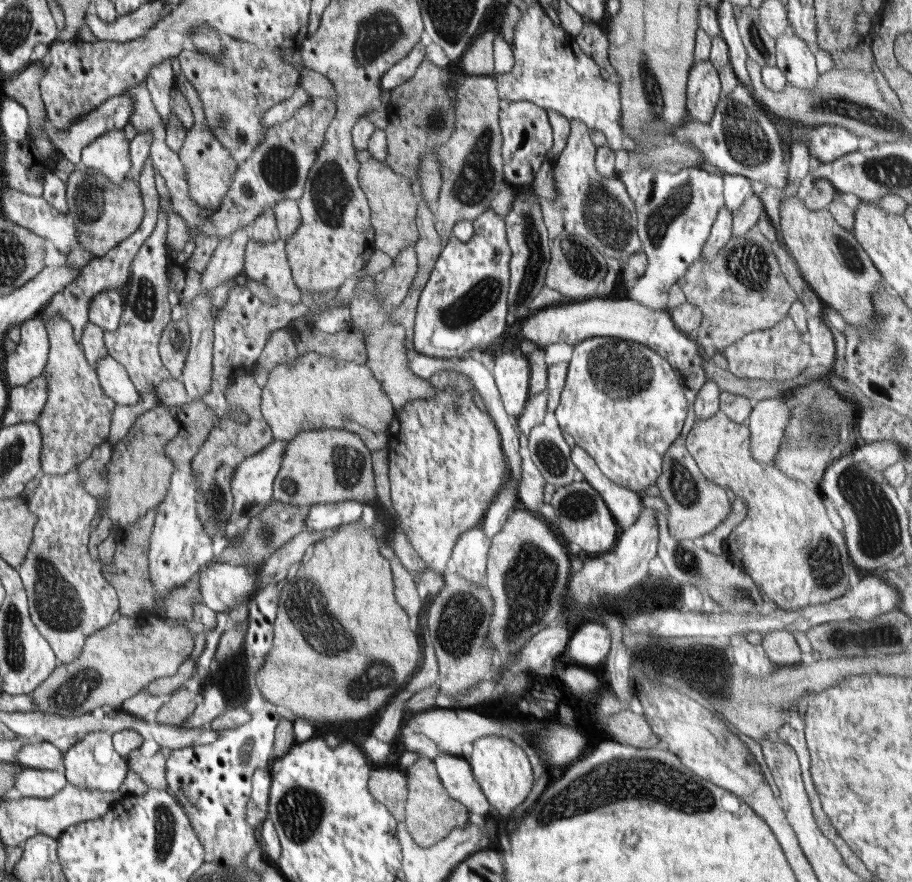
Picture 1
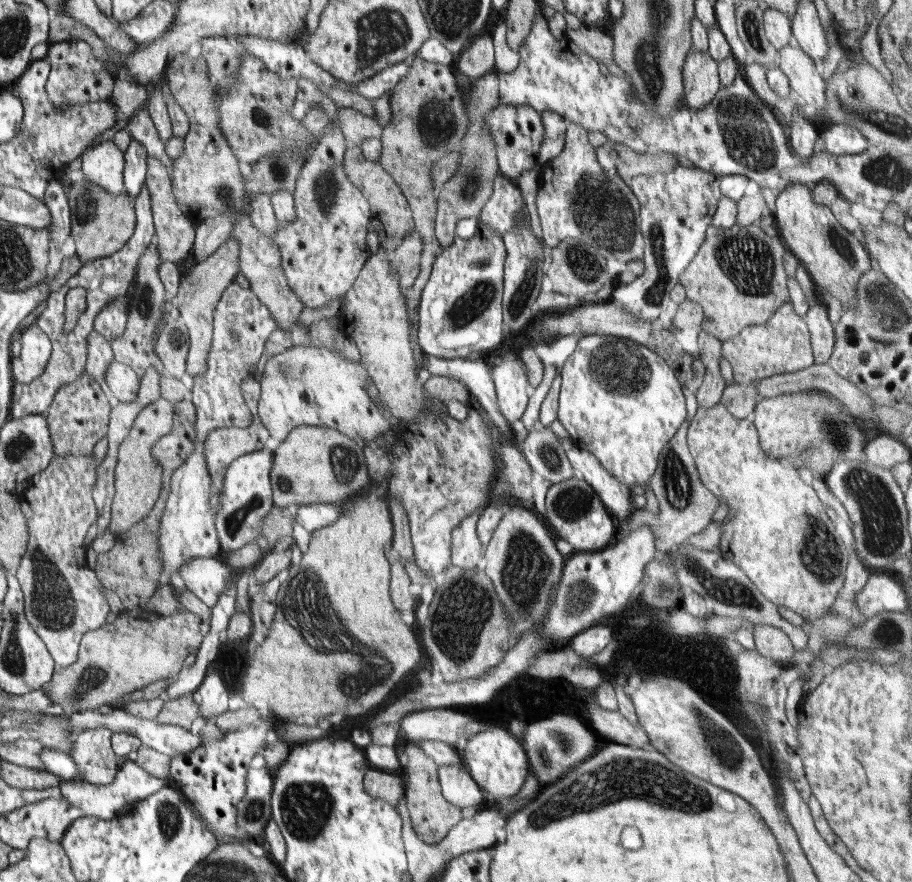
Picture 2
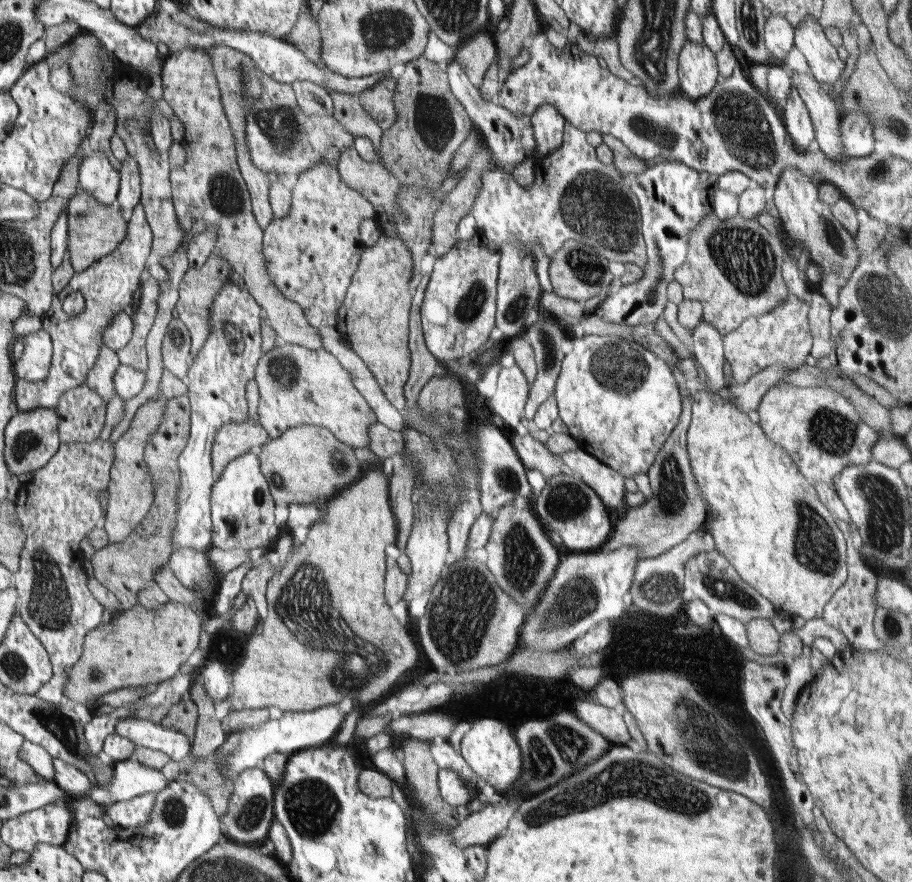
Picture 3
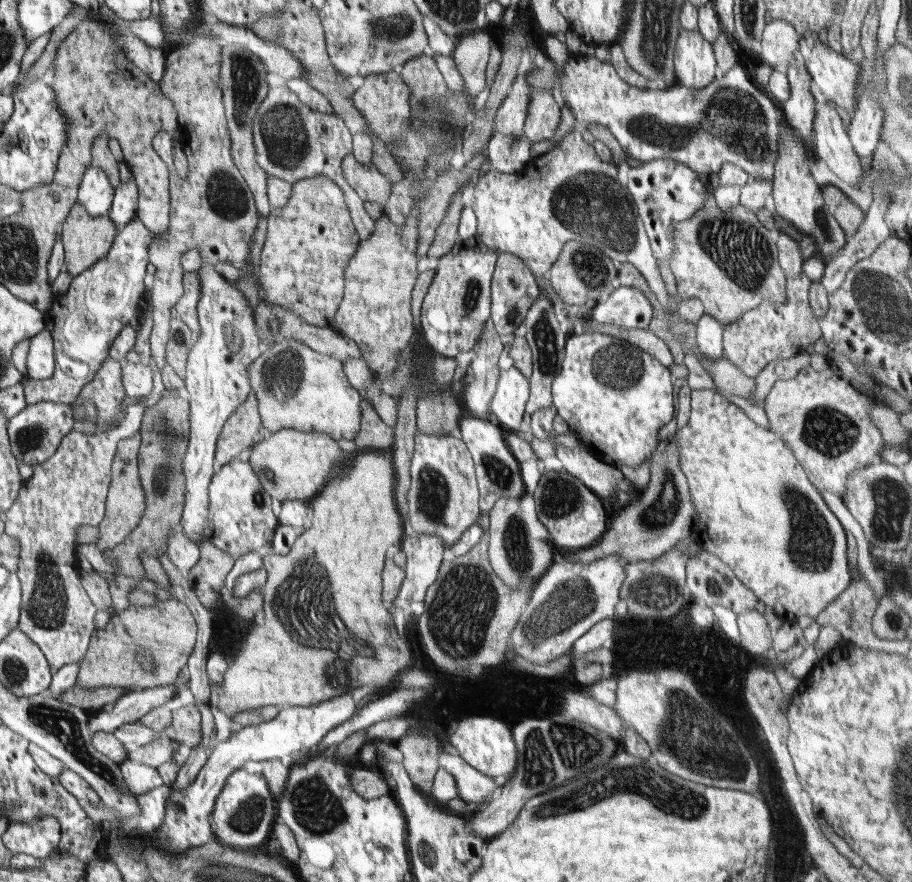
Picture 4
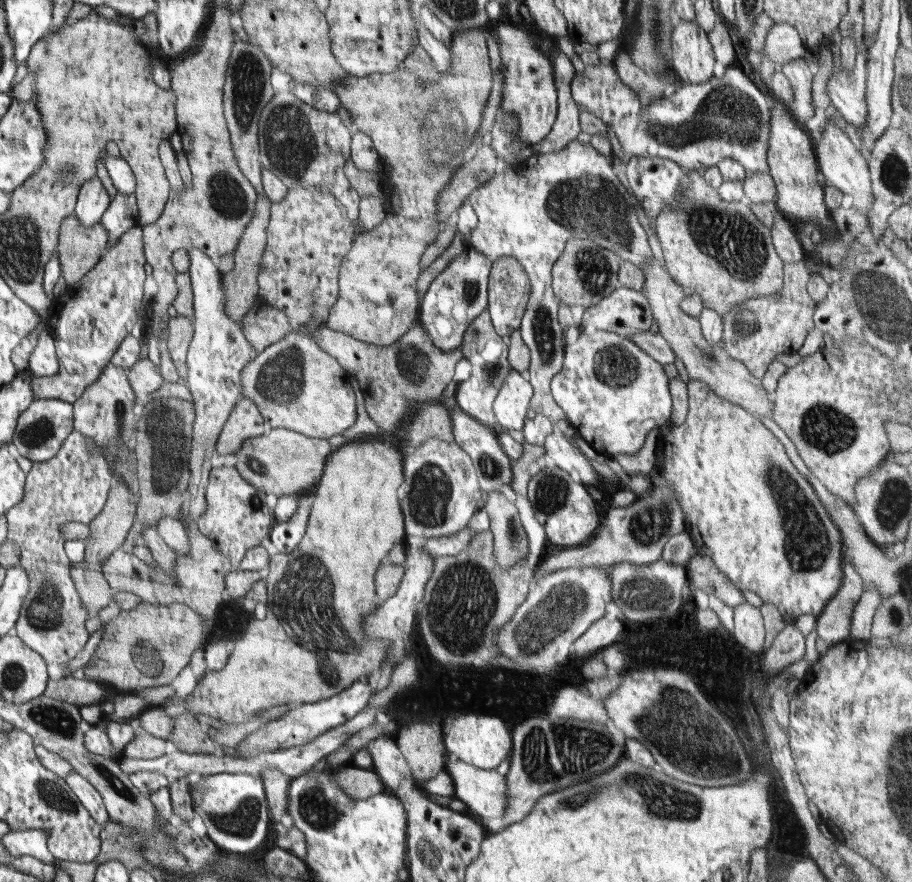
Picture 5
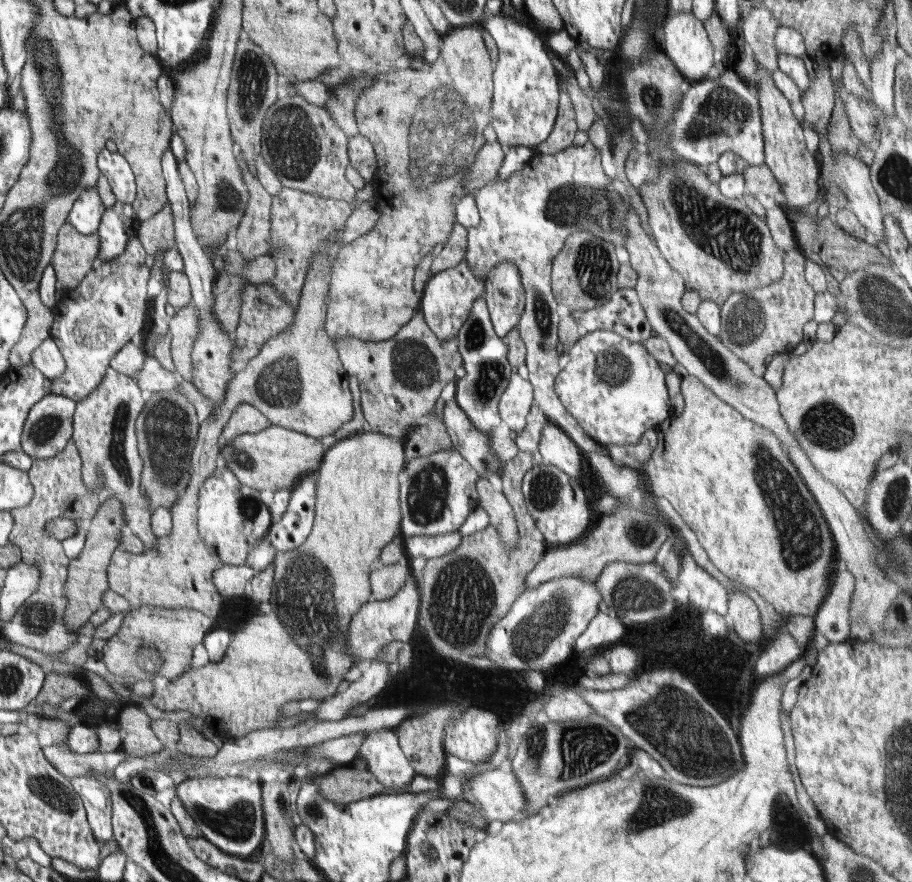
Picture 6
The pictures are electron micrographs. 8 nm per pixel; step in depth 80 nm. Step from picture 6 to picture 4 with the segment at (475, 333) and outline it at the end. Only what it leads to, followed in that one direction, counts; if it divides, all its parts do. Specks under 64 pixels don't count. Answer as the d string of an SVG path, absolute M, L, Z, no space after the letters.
M487 321L475 344L473 350L476 352L476 357L470 364L474 373L474 382L466 386L462 402L472 412L473 417L489 421L493 420L490 412L491 401L502 372L498 368L498 361L504 352L504 344L499 336L492 334L492 328Z

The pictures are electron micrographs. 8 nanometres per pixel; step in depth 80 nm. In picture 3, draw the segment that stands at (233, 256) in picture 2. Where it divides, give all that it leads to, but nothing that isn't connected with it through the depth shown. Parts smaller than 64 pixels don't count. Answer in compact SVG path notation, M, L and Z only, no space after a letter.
M214 254L200 268L189 268L183 275L179 285L179 301L176 303L178 319L187 326L190 338L190 358L192 363L200 354L200 348L204 348L208 335L210 334L210 308L213 307L215 296L222 284L230 281L232 274L231 266L227 260L219 254Z

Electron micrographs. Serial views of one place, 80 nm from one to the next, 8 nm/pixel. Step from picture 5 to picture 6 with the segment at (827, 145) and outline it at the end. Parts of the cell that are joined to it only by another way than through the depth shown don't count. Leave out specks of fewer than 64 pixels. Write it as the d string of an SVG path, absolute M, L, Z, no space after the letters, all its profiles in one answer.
M831 150L830 158L824 159L821 174L828 173L830 180L828 184L834 182L841 188L847 196L848 208L858 217L858 220L874 234L879 248L885 248L885 226L883 225L883 212L880 206L879 196L871 181L871 174L868 165L864 161L857 160L856 157L844 154L844 152L834 156Z

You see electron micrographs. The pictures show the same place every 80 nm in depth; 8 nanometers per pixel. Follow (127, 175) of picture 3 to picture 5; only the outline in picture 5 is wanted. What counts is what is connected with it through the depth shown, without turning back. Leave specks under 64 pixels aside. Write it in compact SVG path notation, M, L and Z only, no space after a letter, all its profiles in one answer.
M135 193L120 194L110 201L106 212L101 218L101 223L108 233L110 244L120 240L125 232L133 226L139 225L139 210L137 207Z

